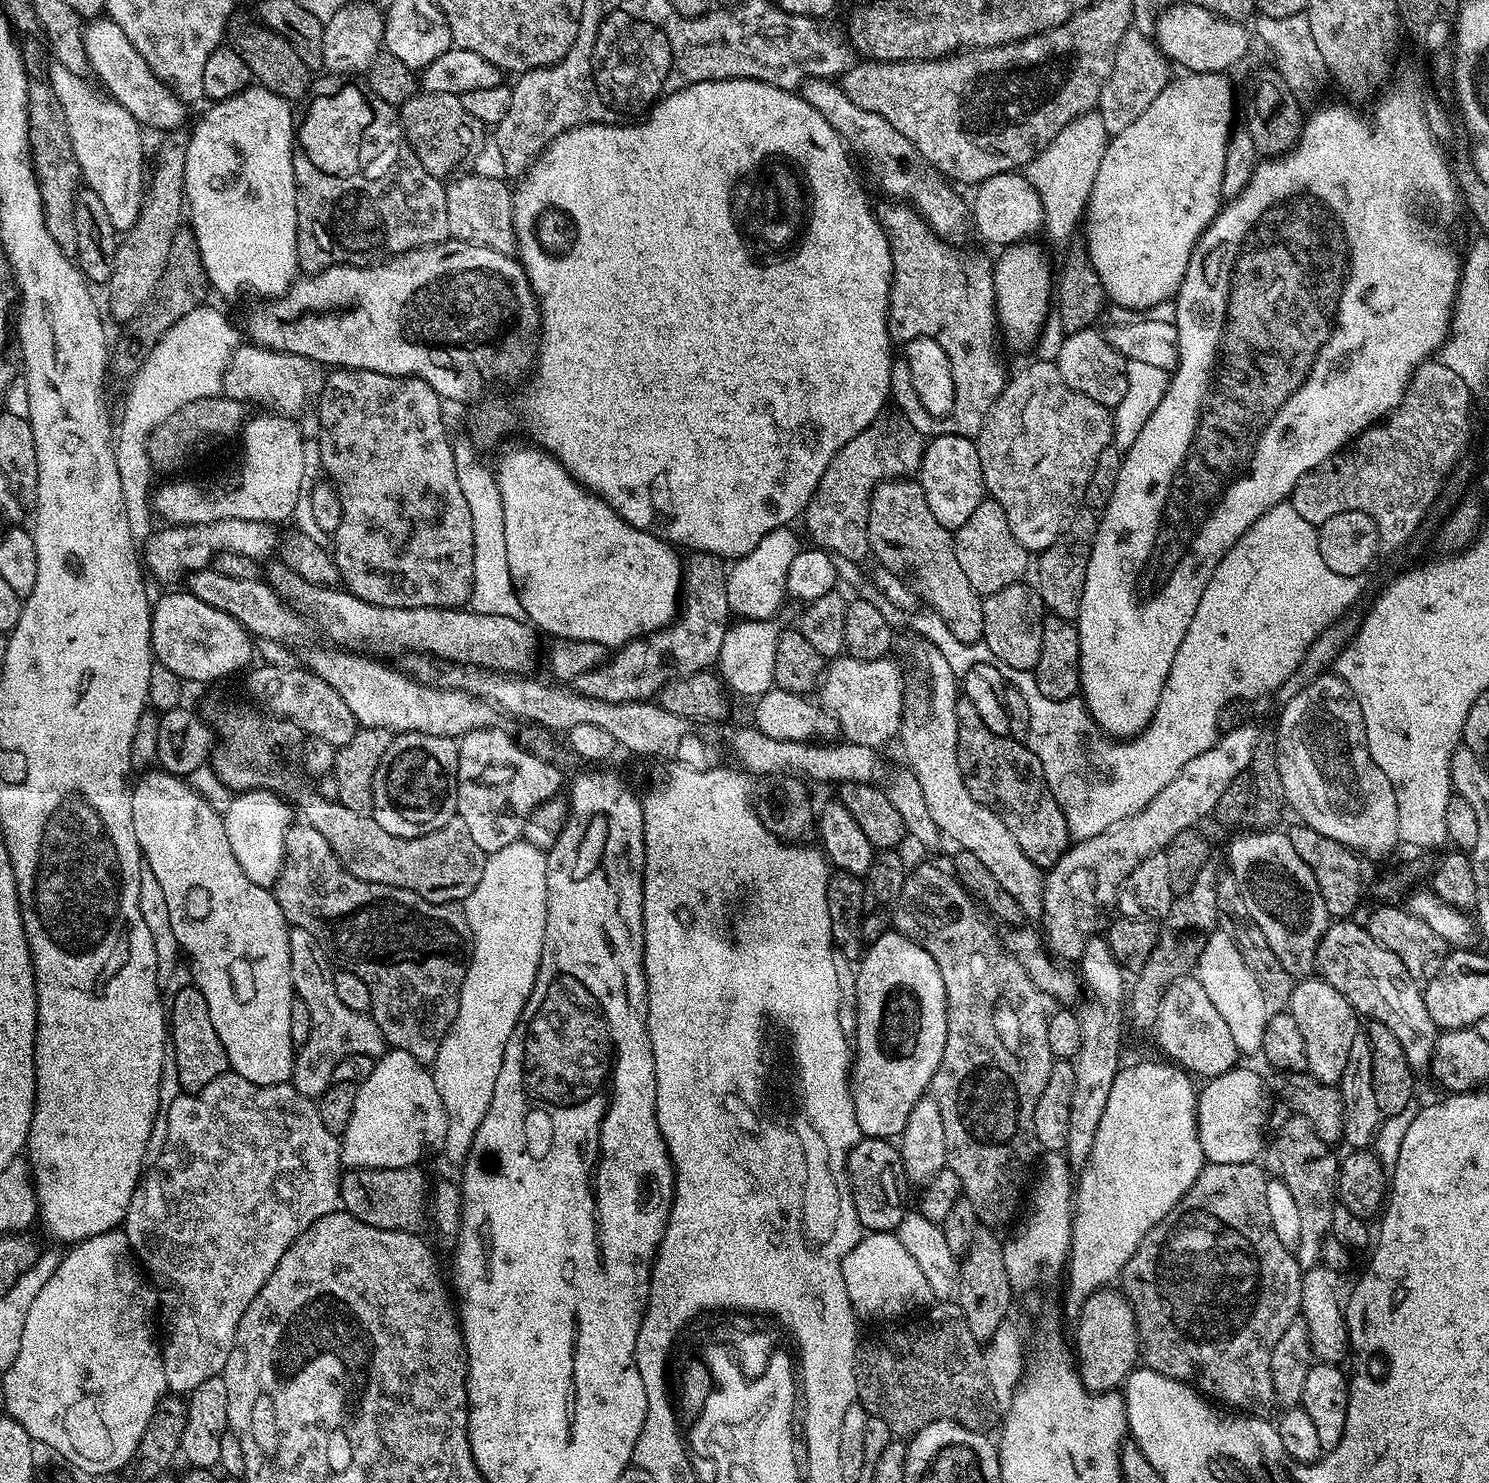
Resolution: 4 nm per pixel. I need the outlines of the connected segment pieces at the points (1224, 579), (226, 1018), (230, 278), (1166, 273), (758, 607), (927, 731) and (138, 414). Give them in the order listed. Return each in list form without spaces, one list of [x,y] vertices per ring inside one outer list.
[[[1283,502],[1275,504],[1270,510],[1263,512],[1258,518],[1258,522],[1254,522],[1254,526],[1250,526],[1250,530],[1246,530],[1246,534],[1242,534],[1240,541],[1224,555],[1222,562],[1218,562],[1210,582],[1206,582],[1206,590],[1202,590],[1202,602],[1198,602],[1198,610],[1194,610],[1194,618],[1190,618],[1190,630],[1186,630],[1186,638],[1182,638],[1182,646],[1178,646],[1178,654],[1174,654],[1174,662],[1170,666],[1170,674],[1166,678],[1166,686],[1160,695],[1156,713],[1152,715],[1152,721],[1148,723],[1147,728],[1135,738],[1128,738],[1123,742],[1109,738],[1094,722],[1094,718],[1089,714],[1083,699],[1055,700],[1054,698],[1046,698],[1046,694],[1042,694],[1042,690],[1036,692],[1038,686],[1032,688],[1032,692],[1028,692],[1026,706],[1030,706],[1030,730],[1026,737],[1026,743],[1028,749],[1038,758],[1038,762],[1042,762],[1042,774],[1046,774],[1046,782],[1068,820],[1069,837],[1075,841],[1094,838],[1094,834],[1102,834],[1102,830],[1106,830],[1143,810],[1159,792],[1166,790],[1166,786],[1170,786],[1170,782],[1174,782],[1174,778],[1178,778],[1178,774],[1184,769],[1186,762],[1190,762],[1190,758],[1198,758],[1198,754],[1210,750],[1210,746],[1216,743],[1218,739],[1218,714],[1227,704],[1249,702],[1248,700],[1254,699],[1255,696],[1264,696],[1267,692],[1268,695],[1275,693],[1277,688],[1282,687],[1287,682],[1290,670],[1299,669],[1296,667],[1305,663],[1310,643],[1308,628],[1320,630],[1339,621],[1336,619],[1359,598],[1361,581],[1354,576],[1334,574],[1334,570],[1330,570],[1330,566],[1326,566],[1326,562],[1322,562],[1316,533],[1317,529],[1314,525],[1306,522],[1306,518],[1302,518],[1302,514],[1298,514],[1298,510],[1294,510],[1291,502]]]
[[[148,770],[143,773],[144,780],[135,781],[132,788],[132,813],[134,814],[134,834],[138,838],[146,866],[154,870],[154,876],[162,885],[162,894],[166,897],[166,907],[170,909],[170,926],[174,926],[174,938],[180,943],[180,951],[186,957],[191,967],[191,983],[206,998],[206,1007],[210,1009],[210,1022],[214,1022],[214,1030],[218,1038],[222,1038],[222,1046],[226,1050],[226,1058],[231,1071],[242,1074],[255,1084],[270,1086],[271,1084],[286,1084],[292,1079],[292,1061],[294,1045],[290,1038],[290,1006],[294,999],[292,991],[292,971],[290,970],[290,925],[282,914],[275,895],[269,889],[258,886],[258,882],[250,882],[238,866],[238,858],[234,858],[234,850],[230,850],[230,838],[226,838],[226,826],[223,815],[213,808],[207,800],[200,797],[195,788],[189,788],[187,779],[172,776],[163,770]]]
[[[253,83],[247,88],[243,88],[238,94],[234,94],[230,98],[225,100],[217,100],[211,105],[212,109],[201,118],[196,124],[196,129],[191,129],[190,137],[188,139],[188,149],[186,150],[186,162],[184,163],[184,194],[187,200],[186,208],[190,213],[190,227],[196,234],[196,241],[198,242],[198,250],[202,254],[202,262],[204,263],[204,269],[208,275],[209,285],[213,289],[216,288],[224,296],[236,296],[239,292],[257,292],[258,295],[264,296],[260,298],[280,298],[284,293],[292,287],[294,281],[298,276],[298,261],[296,258],[296,227],[298,226],[298,210],[296,209],[296,179],[294,178],[294,166],[292,165],[292,153],[294,151],[294,116],[292,120],[292,108],[293,105],[289,101],[284,100],[278,94],[274,94],[269,88],[263,88],[260,84]]]
[[[1193,72],[1184,74],[1184,77],[1173,79],[1164,87],[1162,94],[1146,106],[1146,110],[1126,130],[1115,133],[1108,141],[1108,149],[1102,158],[1102,166],[1098,170],[1098,178],[1092,187],[1092,193],[1088,199],[1086,211],[1082,219],[1084,228],[1084,240],[1088,257],[1092,260],[1094,270],[1102,278],[1104,283],[1104,295],[1109,301],[1121,304],[1124,308],[1143,308],[1149,310],[1156,303],[1163,300],[1171,300],[1180,290],[1180,283],[1184,281],[1184,275],[1188,269],[1188,263],[1192,257],[1192,251],[1196,248],[1196,241],[1200,235],[1212,225],[1212,219],[1222,207],[1222,182],[1223,166],[1226,160],[1227,142],[1230,135],[1228,122],[1232,118],[1232,92],[1228,89],[1228,80],[1224,72]]]
[[[789,527],[776,528],[758,542],[746,556],[739,557],[727,571],[727,604],[729,611],[748,620],[773,619],[786,598],[786,582],[790,564],[798,551],[796,538]]]
[[[921,643],[921,648],[916,652],[916,664],[924,671],[924,676],[928,679],[928,701],[925,704],[905,703],[904,718],[900,722],[898,733],[898,744],[904,747],[904,756],[908,759],[907,767],[917,776],[919,785],[922,788],[923,797],[926,798],[926,807],[930,812],[931,818],[940,828],[945,837],[948,836],[963,851],[974,854],[990,869],[990,874],[1001,883],[1017,905],[1024,912],[1027,919],[1039,919],[1043,915],[1044,909],[1044,883],[1045,877],[1043,869],[1038,867],[1014,842],[1014,834],[1006,830],[1006,826],[998,819],[994,813],[986,806],[974,802],[970,790],[966,790],[966,782],[962,778],[962,770],[958,766],[958,718],[956,717],[956,701],[958,699],[958,678],[949,663],[942,658],[942,654],[928,643]]]
[[[201,306],[190,310],[186,318],[178,318],[166,334],[156,341],[153,348],[147,349],[140,365],[140,371],[131,377],[132,389],[124,400],[124,421],[119,421],[118,435],[114,440],[116,450],[116,461],[118,462],[118,478],[122,478],[122,498],[126,502],[126,518],[130,522],[130,534],[138,542],[143,542],[152,535],[154,531],[154,512],[150,507],[150,487],[148,483],[154,477],[154,469],[148,457],[148,436],[170,414],[180,411],[190,402],[221,395],[224,391],[224,371],[228,360],[232,357],[233,348],[237,347],[236,332],[231,324],[224,318],[223,314],[216,308]]]

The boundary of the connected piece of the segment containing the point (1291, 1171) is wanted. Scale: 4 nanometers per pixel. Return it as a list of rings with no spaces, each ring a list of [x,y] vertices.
[[[1292,1114],[1285,1122],[1284,1129],[1276,1137],[1267,1141],[1262,1152],[1262,1167],[1273,1180],[1280,1180],[1290,1190],[1290,1198],[1294,1198],[1298,1206],[1298,1242],[1294,1249],[1296,1261],[1300,1263],[1301,1269],[1307,1269],[1320,1264],[1320,1251],[1332,1226],[1332,1209],[1334,1207],[1334,1185],[1338,1171],[1338,1156],[1332,1153],[1333,1149],[1306,1122],[1306,1118]]]

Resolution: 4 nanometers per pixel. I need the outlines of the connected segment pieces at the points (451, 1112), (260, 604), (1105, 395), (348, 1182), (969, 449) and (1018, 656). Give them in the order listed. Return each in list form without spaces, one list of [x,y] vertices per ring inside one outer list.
[[[523,838],[510,846],[491,853],[484,867],[482,882],[462,902],[468,925],[472,931],[474,947],[468,973],[462,982],[458,1014],[445,1034],[442,1046],[430,1065],[434,1086],[442,1094],[446,1106],[446,1138],[442,1155],[448,1160],[462,1162],[470,1154],[474,1134],[490,1110],[494,1098],[494,1082],[498,1082],[498,1070],[502,1070],[502,1054],[530,994],[540,965],[540,947],[546,934],[546,866],[548,857],[542,849],[535,848]]]
[[[206,567],[188,574],[186,588],[207,605],[230,614],[243,625],[246,632],[257,639],[286,642],[296,634],[300,622],[296,610],[286,604],[275,590],[261,579],[229,578],[217,572],[215,568]]]
[[[1090,327],[1081,332],[1067,333],[1054,355],[1054,363],[1064,381],[1072,388],[1085,392],[1094,398],[1094,402],[1113,410],[1126,395],[1128,360],[1110,344],[1103,331],[1096,331],[1095,327]]]
[[[423,1167],[354,1168],[340,1177],[340,1202],[343,1211],[370,1226],[392,1231],[416,1232],[430,1212],[430,1184]]]
[[[941,434],[931,437],[920,463],[918,483],[924,491],[926,506],[930,506],[930,514],[934,514],[934,518],[938,518],[938,522],[949,530],[958,529],[962,522],[967,522],[970,514],[974,514],[974,510],[978,510],[986,498],[982,462],[975,443],[966,436]]]
[[[1028,582],[1011,584],[994,594],[983,597],[982,626],[984,627],[984,643],[1001,659],[1002,663],[1017,670],[1032,672],[1038,662],[1038,654],[1042,654],[1042,622],[1046,609],[1039,591],[1031,583],[1029,584]]]

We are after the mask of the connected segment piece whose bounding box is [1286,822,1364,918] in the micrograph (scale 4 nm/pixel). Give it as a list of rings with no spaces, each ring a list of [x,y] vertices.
[[[1296,822],[1292,829],[1287,829],[1290,846],[1298,853],[1298,858],[1310,866],[1314,874],[1314,882],[1318,882],[1318,890],[1322,894],[1322,902],[1326,902],[1329,917],[1348,918],[1362,904],[1360,891],[1364,888],[1364,880],[1360,877],[1361,857],[1345,844],[1334,842],[1334,838],[1326,838],[1326,834],[1318,834],[1309,824]]]

